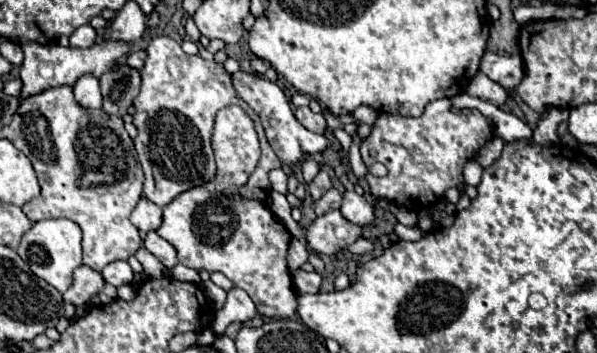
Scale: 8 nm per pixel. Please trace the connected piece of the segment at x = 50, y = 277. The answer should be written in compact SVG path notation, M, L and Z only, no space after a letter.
M46 219L32 225L32 229L22 237L20 247L16 249L22 259L30 263L30 269L40 279L46 279L60 293L66 293L74 283L72 271L82 265L82 229L70 219Z

